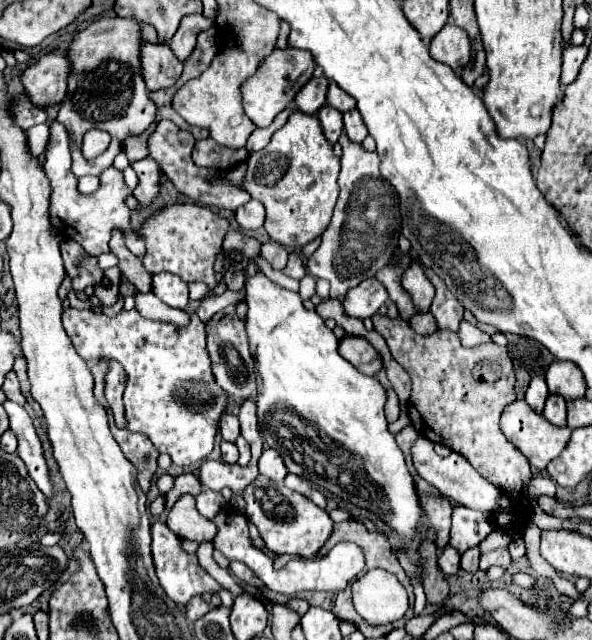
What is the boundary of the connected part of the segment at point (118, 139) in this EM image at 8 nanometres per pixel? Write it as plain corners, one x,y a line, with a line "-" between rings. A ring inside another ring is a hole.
101,17
79,31
65,51
71,65
71,75
77,75
79,81
69,81
69,93
61,103
57,121
61,121
69,131
73,173
77,177
101,175
101,171
113,163
125,135
137,135
155,121
157,107
149,99
149,91
145,89
139,73
137,51
141,43
143,39
139,37
139,23
135,19
-
91,129
107,131
111,135
111,147
95,159
85,159
81,153
81,139

